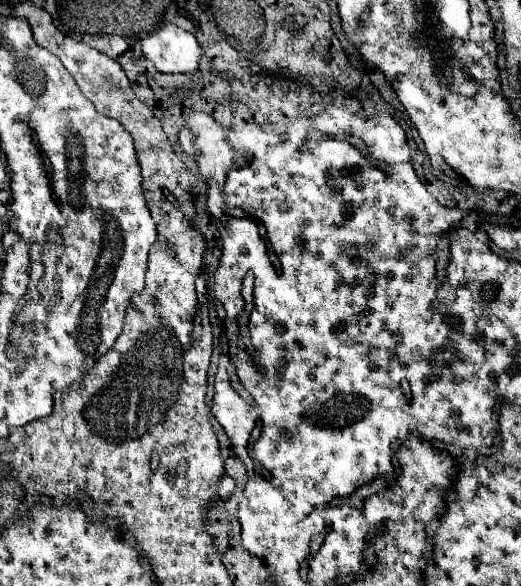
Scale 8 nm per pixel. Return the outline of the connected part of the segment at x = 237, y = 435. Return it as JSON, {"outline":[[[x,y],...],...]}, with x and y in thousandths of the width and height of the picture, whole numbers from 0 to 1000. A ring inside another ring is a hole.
{"outline":[[[422,623],[413,642],[413,672],[405,705],[432,732],[436,746],[443,749],[451,773],[459,780],[474,776],[474,756],[482,746],[482,735],[493,722],[493,701],[486,691],[478,691],[463,674],[445,660],[434,626]]]}

